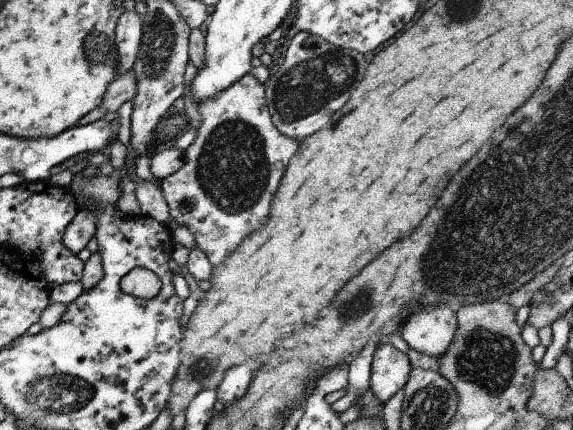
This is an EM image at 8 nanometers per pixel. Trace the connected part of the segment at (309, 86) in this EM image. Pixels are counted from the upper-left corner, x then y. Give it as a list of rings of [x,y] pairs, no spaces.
[[[303,30],[292,31],[283,63],[270,69],[264,96],[270,122],[285,137],[299,140],[321,129],[361,83],[368,62],[355,50],[338,48]]]

